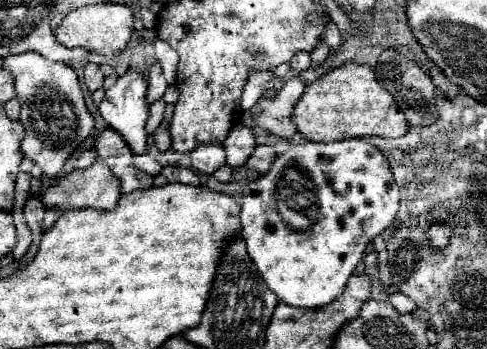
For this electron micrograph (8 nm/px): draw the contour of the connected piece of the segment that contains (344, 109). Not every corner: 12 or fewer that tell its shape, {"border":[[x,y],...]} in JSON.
{"border":[[368,65],[306,85],[292,123],[320,143],[402,137],[406,117]]}

